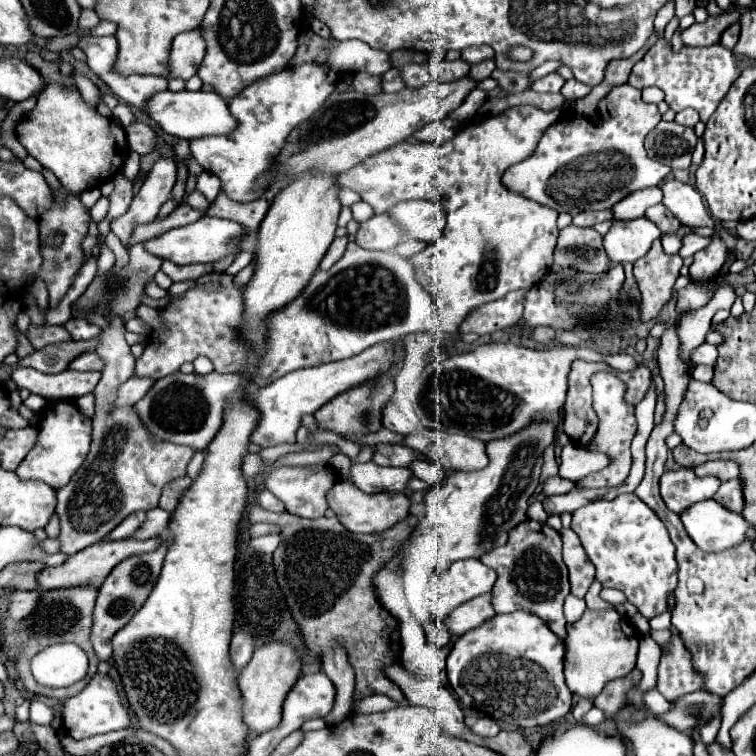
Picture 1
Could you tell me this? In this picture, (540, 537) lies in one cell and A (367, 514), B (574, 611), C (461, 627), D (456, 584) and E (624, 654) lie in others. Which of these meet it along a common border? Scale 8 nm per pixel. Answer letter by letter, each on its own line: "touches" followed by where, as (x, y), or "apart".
A: apart
B: touches (563, 608)
C: touches (491, 603)
D: touches (493, 570)
E: touches (566, 632)

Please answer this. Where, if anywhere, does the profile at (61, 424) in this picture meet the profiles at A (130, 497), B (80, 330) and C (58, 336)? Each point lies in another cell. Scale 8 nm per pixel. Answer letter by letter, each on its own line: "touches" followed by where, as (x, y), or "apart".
A: touches (84, 458)
B: apart
C: apart

